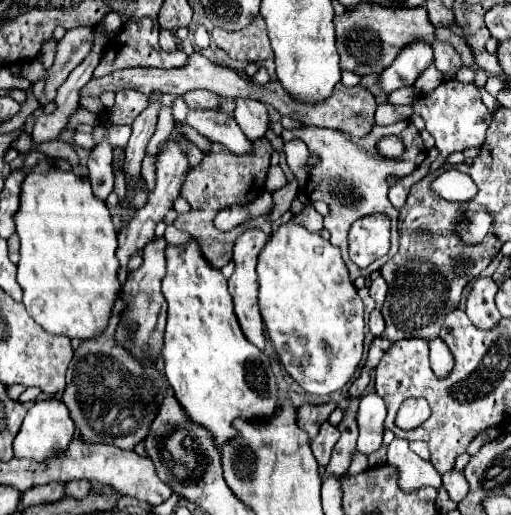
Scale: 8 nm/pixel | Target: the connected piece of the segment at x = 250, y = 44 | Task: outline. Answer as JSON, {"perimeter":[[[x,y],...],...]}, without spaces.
{"perimeter":[[[256,16],[246,30],[238,30],[232,34],[220,28],[214,28],[212,40],[218,48],[226,50],[232,60],[264,64],[266,58],[274,56],[262,16]]]}

